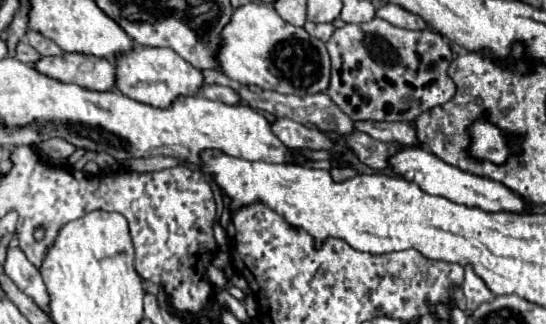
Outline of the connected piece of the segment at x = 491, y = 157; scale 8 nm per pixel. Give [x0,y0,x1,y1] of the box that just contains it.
[468,115,522,165]

